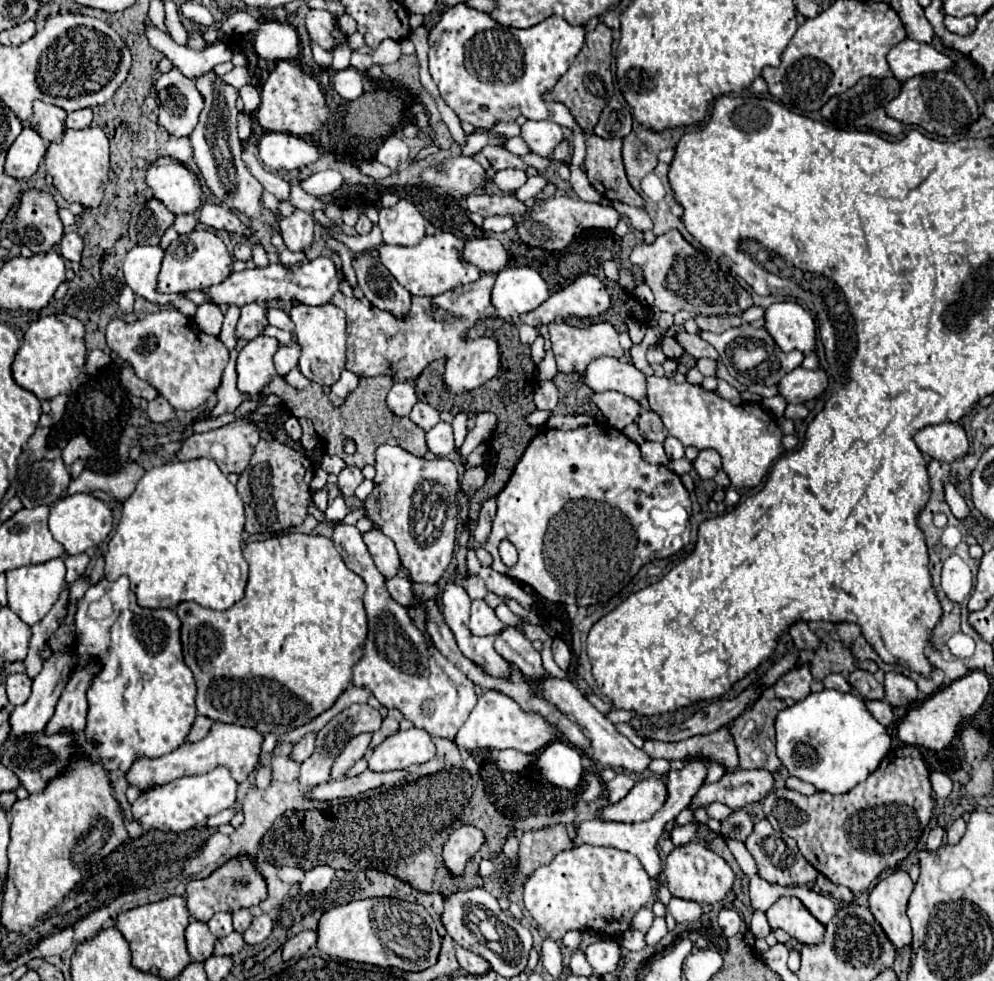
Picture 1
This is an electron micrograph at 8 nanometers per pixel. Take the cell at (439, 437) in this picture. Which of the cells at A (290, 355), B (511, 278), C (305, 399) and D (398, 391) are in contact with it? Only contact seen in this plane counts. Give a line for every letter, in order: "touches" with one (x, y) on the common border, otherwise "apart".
A: apart
B: apart
C: touches (426, 441)
D: apart

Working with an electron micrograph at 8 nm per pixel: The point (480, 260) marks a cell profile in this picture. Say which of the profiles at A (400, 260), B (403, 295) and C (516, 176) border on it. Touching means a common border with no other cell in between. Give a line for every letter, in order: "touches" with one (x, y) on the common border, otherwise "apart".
A: touches (467, 260)
B: apart
C: apart

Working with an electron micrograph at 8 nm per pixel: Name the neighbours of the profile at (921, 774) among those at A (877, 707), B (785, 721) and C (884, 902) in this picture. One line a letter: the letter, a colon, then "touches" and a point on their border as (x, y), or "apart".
A: apart
B: touches (860, 781)
C: touches (886, 871)

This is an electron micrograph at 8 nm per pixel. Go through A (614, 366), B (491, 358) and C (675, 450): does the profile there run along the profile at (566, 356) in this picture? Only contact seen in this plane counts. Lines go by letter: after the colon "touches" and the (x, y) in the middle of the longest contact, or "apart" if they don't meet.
A: touches (596, 359)
B: apart
C: apart

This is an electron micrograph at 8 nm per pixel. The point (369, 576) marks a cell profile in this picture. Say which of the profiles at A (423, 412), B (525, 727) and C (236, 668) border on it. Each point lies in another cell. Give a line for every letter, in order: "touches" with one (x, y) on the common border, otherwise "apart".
A: apart
B: touches (467, 718)
C: touches (362, 602)

